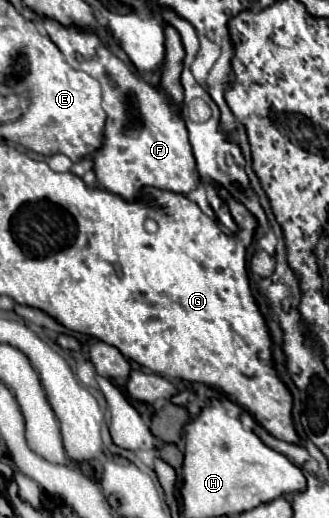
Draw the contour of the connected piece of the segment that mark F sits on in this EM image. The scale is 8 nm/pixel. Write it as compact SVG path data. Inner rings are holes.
M42 18L44 28L50 36L50 40L62 50L62 54L66 56L66 60L76 68L82 70L86 74L90 74L92 78L96 78L102 84L102 108L106 112L106 126L104 126L104 136L102 136L102 146L92 154L94 160L94 174L98 178L98 184L104 190L110 190L126 200L132 200L138 196L140 188L144 186L152 186L158 190L170 190L170 192L190 192L196 188L198 184L198 174L194 170L194 156L190 154L190 142L188 142L188 132L180 114L182 108L182 86L180 86L180 72L182 72L182 58L184 58L184 48L180 42L180 34L176 32L176 28L172 26L164 26L164 46L166 46L166 54L164 60L160 64L160 84L154 86L146 80L146 76L140 76L140 72L130 70L118 56L114 56L104 44L102 40L86 28L80 26L62 26L58 20L54 18ZM74 52L80 52L86 62L78 62L74 58Z

